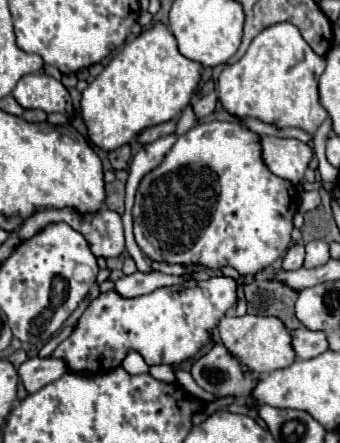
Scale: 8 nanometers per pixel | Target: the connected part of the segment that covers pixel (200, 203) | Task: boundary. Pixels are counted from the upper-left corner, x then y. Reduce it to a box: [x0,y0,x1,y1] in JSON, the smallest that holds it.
[132,121,300,275]

